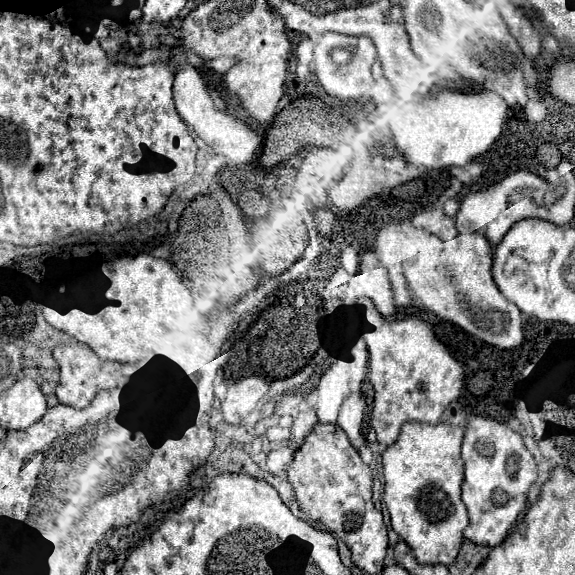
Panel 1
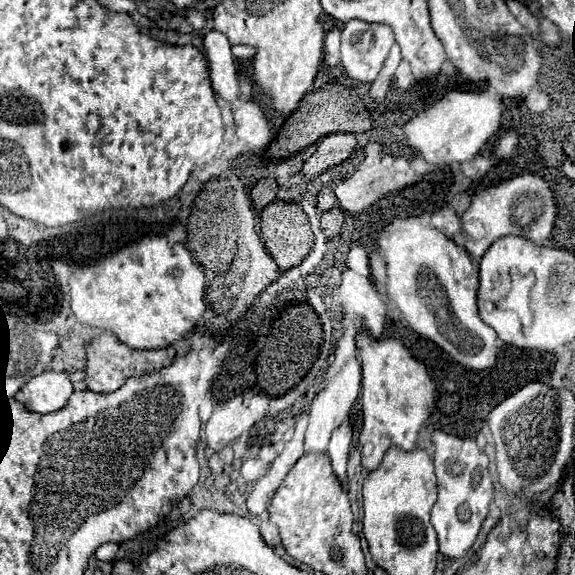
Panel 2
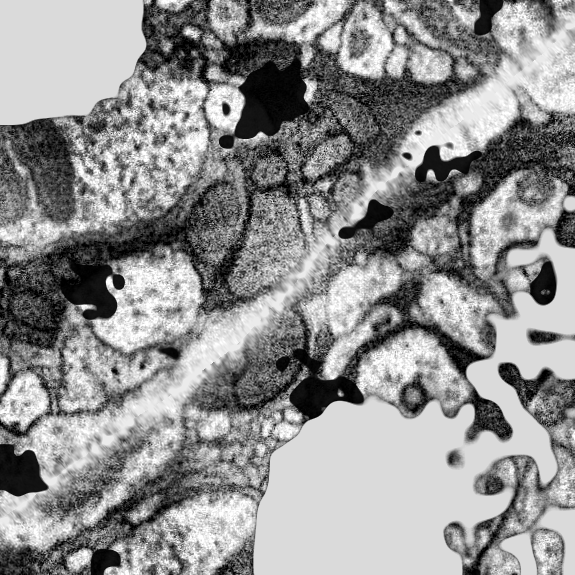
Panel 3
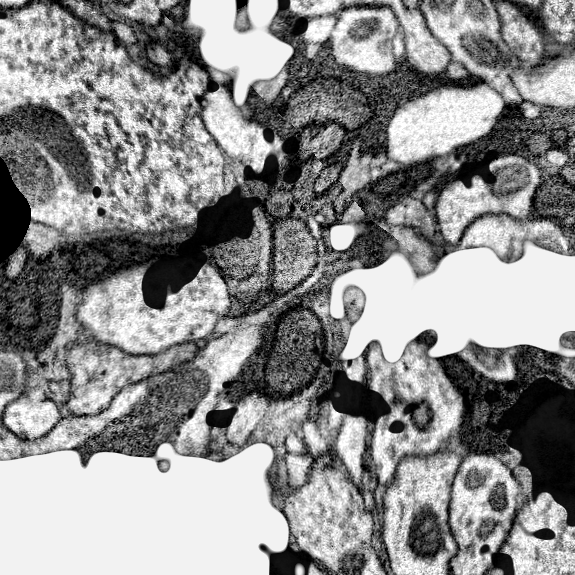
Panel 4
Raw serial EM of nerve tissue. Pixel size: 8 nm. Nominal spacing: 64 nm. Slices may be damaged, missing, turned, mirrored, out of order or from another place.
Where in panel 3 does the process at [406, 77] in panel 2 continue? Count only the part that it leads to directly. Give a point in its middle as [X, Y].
[367, 40]

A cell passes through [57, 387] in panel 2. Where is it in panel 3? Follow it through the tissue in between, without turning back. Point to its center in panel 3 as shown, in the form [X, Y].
[26, 399]

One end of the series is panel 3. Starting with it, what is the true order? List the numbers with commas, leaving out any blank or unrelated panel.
3, 4, 1, 2

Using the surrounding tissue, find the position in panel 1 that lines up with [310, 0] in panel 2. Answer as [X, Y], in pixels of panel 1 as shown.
[279, 12]

